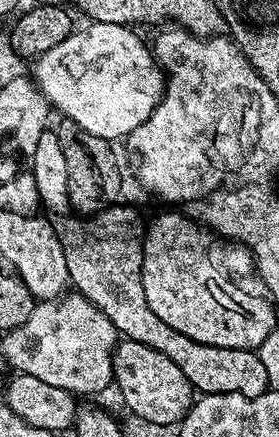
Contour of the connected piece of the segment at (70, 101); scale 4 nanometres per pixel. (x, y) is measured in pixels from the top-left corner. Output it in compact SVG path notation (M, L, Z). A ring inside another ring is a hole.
M102 22L88 23L86 27L73 31L67 40L41 54L33 64L33 79L38 90L56 111L60 111L62 117L71 119L93 136L119 142L119 139L126 139L131 132L145 123L158 107L165 92L164 71L148 43L144 43L132 27Z

